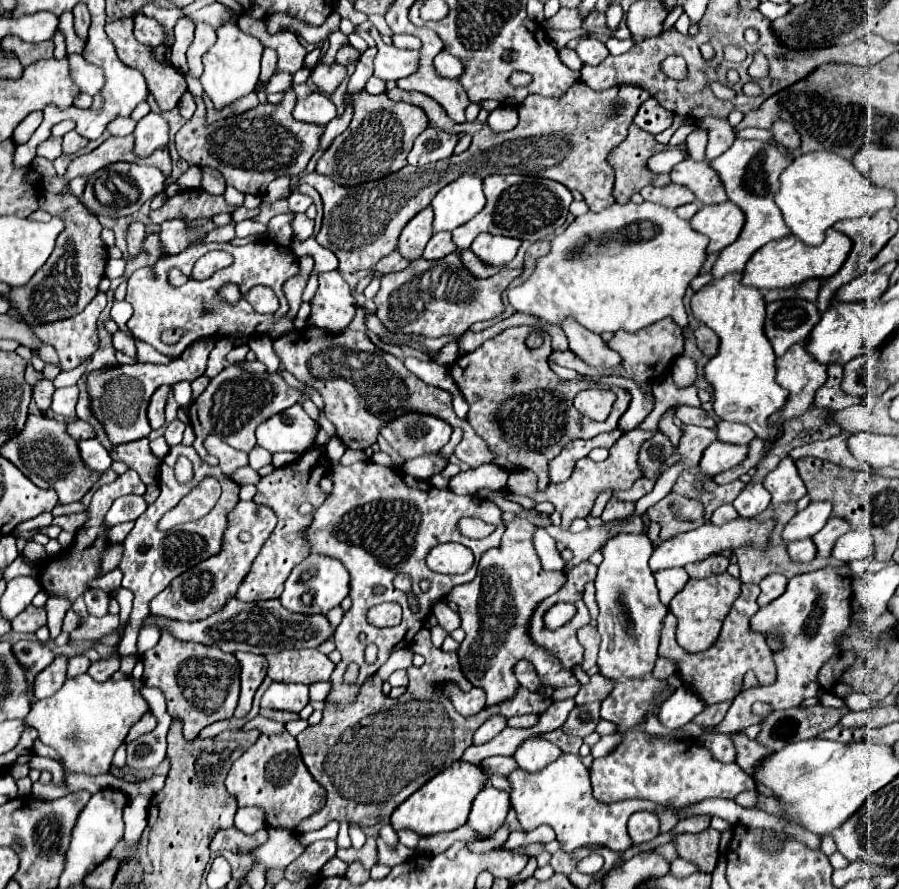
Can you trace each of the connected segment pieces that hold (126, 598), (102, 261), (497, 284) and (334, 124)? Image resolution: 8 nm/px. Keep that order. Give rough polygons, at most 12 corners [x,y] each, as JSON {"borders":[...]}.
{"borders":[[[119,588],[111,592],[120,605],[120,624],[117,631],[122,638],[132,610],[134,595]],[[70,192],[39,195],[62,218],[56,248],[10,300],[26,322],[80,314],[98,294],[102,224]],[[460,258],[384,274],[376,316],[398,334],[460,336],[502,314],[522,270],[478,280]],[[352,106],[342,120],[332,120],[322,134],[320,148],[326,150],[352,120]]]}

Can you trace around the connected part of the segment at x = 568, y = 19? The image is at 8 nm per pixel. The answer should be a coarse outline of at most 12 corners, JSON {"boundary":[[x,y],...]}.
{"boundary":[[560,8],[544,20],[546,30],[576,30],[582,20],[576,8]]}

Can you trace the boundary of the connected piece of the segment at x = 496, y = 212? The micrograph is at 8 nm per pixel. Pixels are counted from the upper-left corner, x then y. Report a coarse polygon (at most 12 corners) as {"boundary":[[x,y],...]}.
{"boundary":[[486,176],[486,206],[452,232],[544,240],[566,222],[570,190],[548,178]]}

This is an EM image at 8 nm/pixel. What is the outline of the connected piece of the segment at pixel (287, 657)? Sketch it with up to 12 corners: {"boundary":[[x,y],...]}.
{"boundary":[[316,648],[268,654],[274,682],[326,682],[334,662]]}

